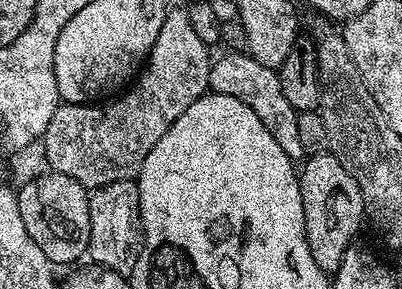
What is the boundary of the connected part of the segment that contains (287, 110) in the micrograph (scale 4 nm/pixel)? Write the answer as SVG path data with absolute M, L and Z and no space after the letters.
M224 52L220 59L213 61L208 67L208 90L222 96L234 96L246 104L246 108L254 108L254 116L266 124L270 136L282 144L282 152L293 160L305 157L301 139L298 137L299 113L286 100L286 92L282 92L280 75L273 67L258 64L247 52Z

